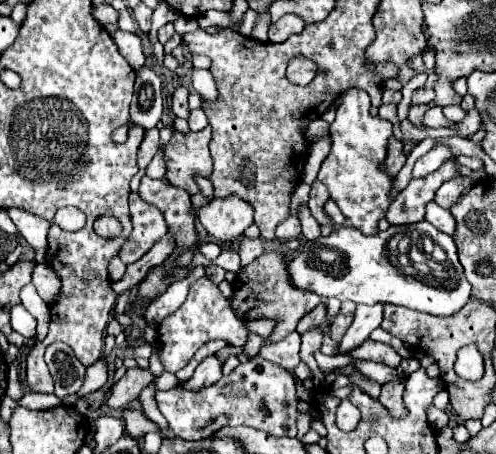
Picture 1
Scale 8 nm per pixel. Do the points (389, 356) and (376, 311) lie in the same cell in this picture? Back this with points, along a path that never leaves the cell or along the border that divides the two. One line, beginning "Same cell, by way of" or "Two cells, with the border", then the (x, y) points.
Two cells, with the border (348, 354), (349, 350), (356, 348), (357, 346), (359, 346), (359, 344), (362, 344), (369, 337)

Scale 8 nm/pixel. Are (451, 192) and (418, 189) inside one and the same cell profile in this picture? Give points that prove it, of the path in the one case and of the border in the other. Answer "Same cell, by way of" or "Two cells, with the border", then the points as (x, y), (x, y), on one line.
Two cells, with the border (435, 201), (435, 196), (438, 194), (439, 188), (444, 183), (454, 180), (455, 178), (461, 177)

